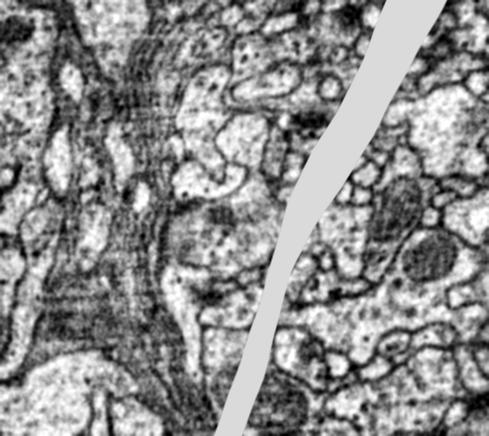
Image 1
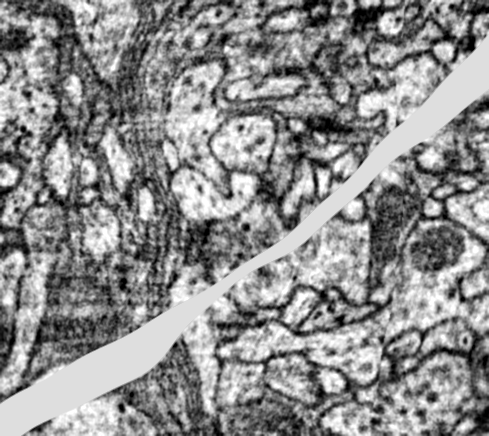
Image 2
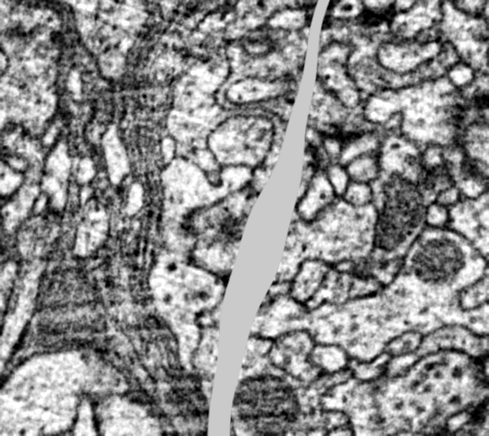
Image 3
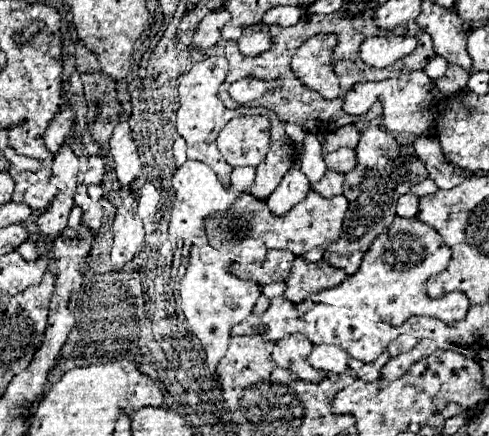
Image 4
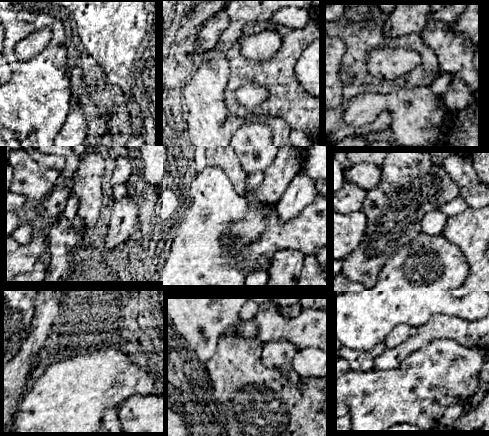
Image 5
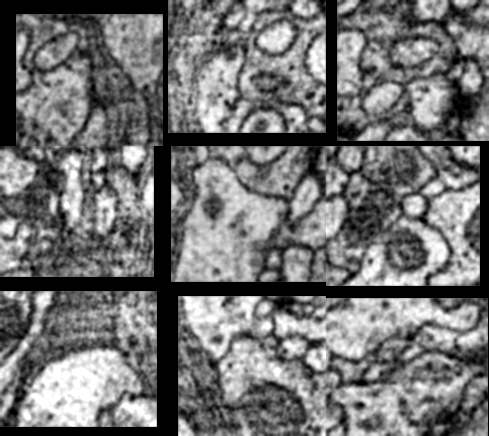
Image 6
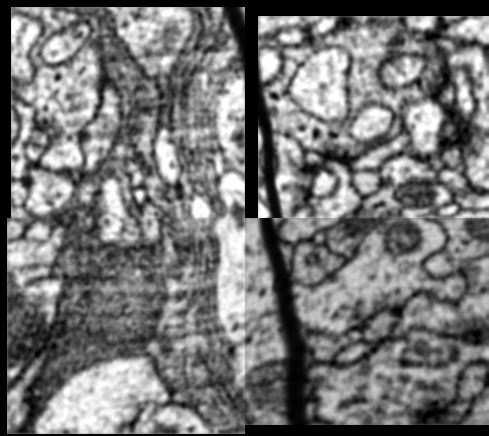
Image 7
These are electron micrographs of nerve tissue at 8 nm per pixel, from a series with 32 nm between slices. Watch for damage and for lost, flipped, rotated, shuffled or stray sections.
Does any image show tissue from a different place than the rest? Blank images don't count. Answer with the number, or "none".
none

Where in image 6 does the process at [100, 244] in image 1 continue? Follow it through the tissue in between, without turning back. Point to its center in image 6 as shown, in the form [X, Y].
[106, 202]

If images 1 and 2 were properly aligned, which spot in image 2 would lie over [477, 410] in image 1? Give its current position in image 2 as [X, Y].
[487, 420]

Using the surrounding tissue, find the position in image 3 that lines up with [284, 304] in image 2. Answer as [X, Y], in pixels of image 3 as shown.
[295, 275]

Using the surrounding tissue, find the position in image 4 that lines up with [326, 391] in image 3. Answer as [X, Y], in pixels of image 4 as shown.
[333, 394]

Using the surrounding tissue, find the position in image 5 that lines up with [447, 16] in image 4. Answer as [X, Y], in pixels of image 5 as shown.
[451, 31]

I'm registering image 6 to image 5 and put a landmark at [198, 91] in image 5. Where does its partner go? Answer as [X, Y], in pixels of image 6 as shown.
[211, 76]

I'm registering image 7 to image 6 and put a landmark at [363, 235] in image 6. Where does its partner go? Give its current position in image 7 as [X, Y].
[362, 225]

